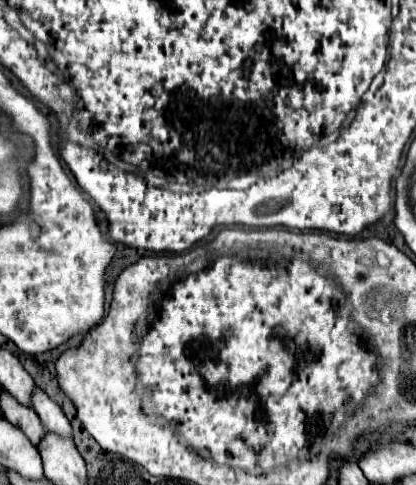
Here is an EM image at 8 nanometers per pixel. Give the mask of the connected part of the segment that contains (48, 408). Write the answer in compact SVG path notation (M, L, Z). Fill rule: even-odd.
M35 388L35 396L31 396L31 398L33 398L31 408L37 412L43 426L49 432L55 432L55 434L61 434L61 436L71 436L73 434L71 424L69 424L67 416L63 414L63 410L41 388Z

